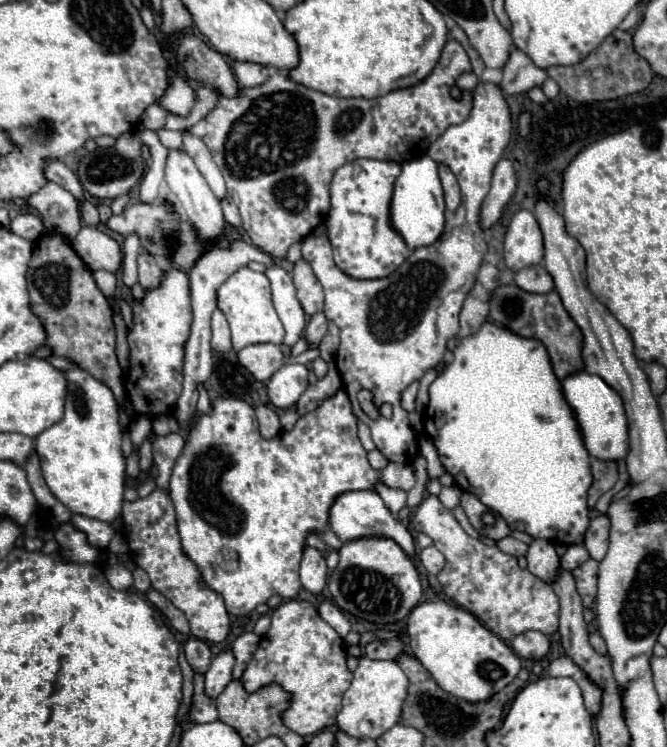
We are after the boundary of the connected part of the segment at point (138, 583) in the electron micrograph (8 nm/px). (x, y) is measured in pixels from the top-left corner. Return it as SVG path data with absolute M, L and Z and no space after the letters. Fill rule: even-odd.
M142 568L134 570L134 588L138 592L142 592L142 594L146 594L150 590L150 578L148 578L148 574Z

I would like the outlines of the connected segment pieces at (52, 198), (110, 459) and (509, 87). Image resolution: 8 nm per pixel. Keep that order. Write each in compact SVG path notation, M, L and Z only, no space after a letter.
M48 182L40 192L26 200L28 206L40 212L46 232L58 232L68 240L74 240L82 228L80 202L56 182Z
M82 368L66 370L66 378L68 378L68 398L64 418L36 438L36 452L40 456L42 474L50 492L70 512L102 522L114 522L122 514L126 488L126 456L122 452L122 426L118 420L118 402L106 384L92 378Z
M514 48L510 54L510 60L506 62L502 70L502 82L500 88L504 94L520 94L528 92L530 88L542 86L544 80L548 78L546 70L534 66L534 62L528 58L526 52Z

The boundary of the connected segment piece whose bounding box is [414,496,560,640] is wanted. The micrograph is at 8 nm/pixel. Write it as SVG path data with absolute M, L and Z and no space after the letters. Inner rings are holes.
M426 496L418 506L414 514L414 528L416 532L430 536L434 546L446 556L446 566L438 574L438 582L442 584L448 600L474 614L490 632L508 640L528 630L538 630L546 636L552 636L558 630L560 602L552 586L520 568L514 556L508 556L495 545L486 545L466 534L452 512L444 508L436 496Z

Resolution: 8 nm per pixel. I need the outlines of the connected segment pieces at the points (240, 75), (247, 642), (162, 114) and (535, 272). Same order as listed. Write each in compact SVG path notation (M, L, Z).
M234 62L234 74L240 84L240 88L254 88L266 82L268 68L252 62Z
M244 632L244 634L240 634L236 638L236 642L232 646L232 652L236 656L236 668L234 668L234 678L236 680L242 678L242 674L246 670L250 658L254 656L254 652L258 648L258 642L260 642L260 638L254 632Z
M152 104L146 108L146 112L142 114L140 118L140 126L146 128L146 130L162 130L164 124L166 124L166 116L168 112L160 106L160 104Z
M542 264L528 266L526 270L518 270L514 274L514 282L526 292L550 292L554 288L554 280Z

